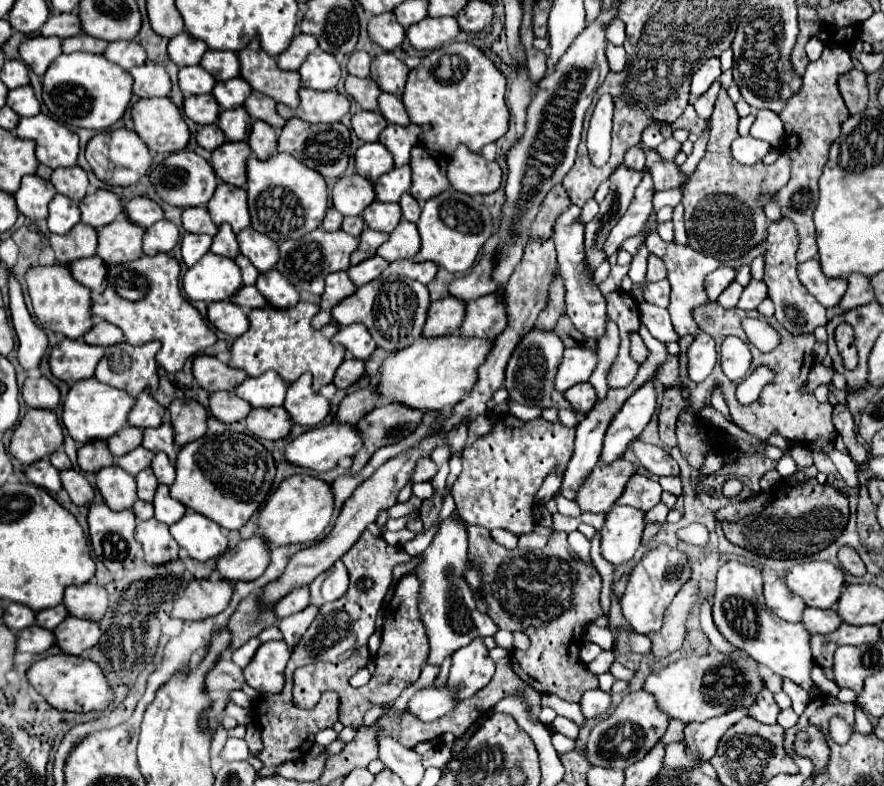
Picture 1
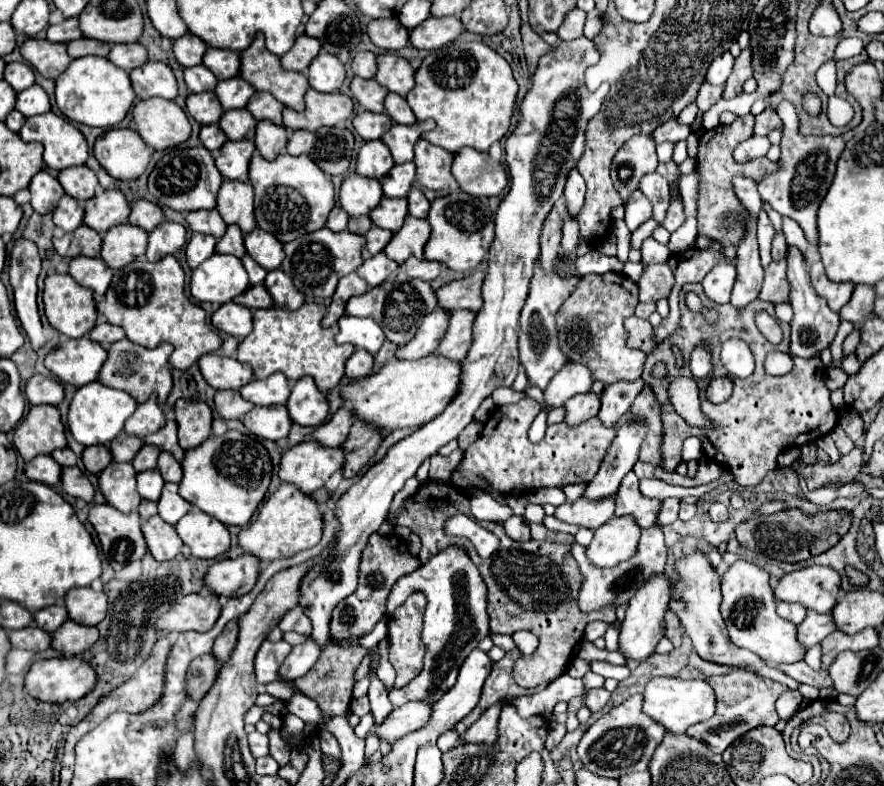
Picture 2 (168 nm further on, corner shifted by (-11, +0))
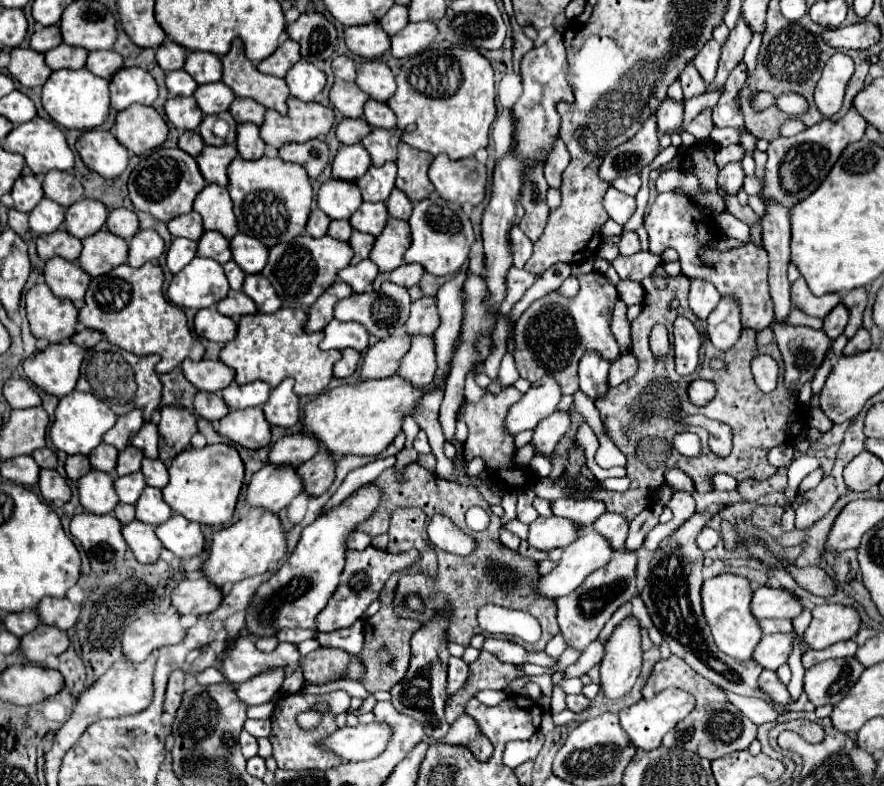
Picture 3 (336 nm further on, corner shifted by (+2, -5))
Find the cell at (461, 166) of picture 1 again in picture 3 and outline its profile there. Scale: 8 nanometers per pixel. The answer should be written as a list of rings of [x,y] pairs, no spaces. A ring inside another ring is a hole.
[[[440,154],[434,158],[428,176],[436,192],[448,202],[476,206],[486,196],[486,168],[474,156],[450,160],[446,154]]]

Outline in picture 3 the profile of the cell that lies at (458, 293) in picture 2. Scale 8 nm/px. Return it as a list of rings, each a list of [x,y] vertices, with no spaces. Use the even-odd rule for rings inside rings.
[[[424,296],[412,302],[412,312],[406,322],[408,334],[434,334],[440,326],[440,314],[436,306],[436,296]]]

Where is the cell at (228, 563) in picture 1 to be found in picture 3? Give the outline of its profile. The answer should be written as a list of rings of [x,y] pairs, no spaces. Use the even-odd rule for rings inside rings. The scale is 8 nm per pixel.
[[[208,578],[182,580],[172,592],[172,606],[180,614],[208,614],[224,600],[222,588],[208,582]]]

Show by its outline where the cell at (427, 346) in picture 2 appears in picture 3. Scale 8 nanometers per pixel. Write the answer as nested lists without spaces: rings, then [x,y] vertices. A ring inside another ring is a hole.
[[[402,332],[398,336],[394,334],[392,338],[380,340],[374,346],[370,346],[362,364],[362,380],[392,376],[398,370],[406,352],[410,350],[410,344],[412,336]]]

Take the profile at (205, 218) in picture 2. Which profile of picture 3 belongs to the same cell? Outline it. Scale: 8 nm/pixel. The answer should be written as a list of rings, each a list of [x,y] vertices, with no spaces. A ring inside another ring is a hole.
[[[198,212],[182,214],[180,218],[174,218],[172,222],[168,222],[168,230],[172,236],[184,236],[190,240],[200,240],[200,236],[204,234],[202,216]]]

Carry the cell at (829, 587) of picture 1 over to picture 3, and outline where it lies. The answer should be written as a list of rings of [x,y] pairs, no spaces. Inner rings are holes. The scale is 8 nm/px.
[[[760,586],[752,598],[752,614],[762,618],[796,618],[802,612],[802,604],[796,596],[784,588]]]

